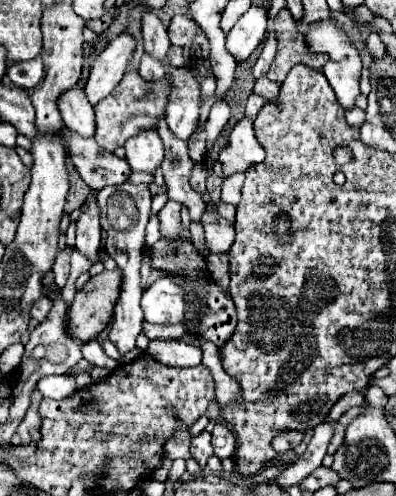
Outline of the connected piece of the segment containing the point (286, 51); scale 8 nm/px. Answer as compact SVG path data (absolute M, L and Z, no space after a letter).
M282 8L274 20L274 30L278 36L278 54L272 60L272 66L268 70L270 80L282 82L292 66L306 64L310 68L320 70L330 58L328 54L316 54L308 48L304 34L298 28L298 22L294 16L290 16L288 8Z

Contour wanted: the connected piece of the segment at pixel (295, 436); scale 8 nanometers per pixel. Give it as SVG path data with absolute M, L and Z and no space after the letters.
M280 430L280 432L274 436L272 446L274 446L274 450L276 450L278 454L282 454L282 452L286 452L286 450L296 448L302 438L304 438L304 434L298 432L298 430Z

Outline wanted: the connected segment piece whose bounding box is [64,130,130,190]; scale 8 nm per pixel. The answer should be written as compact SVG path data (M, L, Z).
M70 130L66 136L66 150L80 172L82 180L94 188L102 190L108 184L122 184L130 176L130 166L126 160L116 158L112 152L106 152L96 144L94 138L82 138Z

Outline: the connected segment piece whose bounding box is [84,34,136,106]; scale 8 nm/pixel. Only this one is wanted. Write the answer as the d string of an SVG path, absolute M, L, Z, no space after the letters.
M120 34L114 38L94 60L94 66L90 70L88 82L86 82L86 96L92 106L96 106L100 100L104 100L116 84L122 80L124 70L128 68L130 56L134 52L134 38Z

